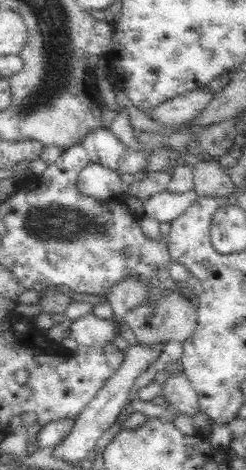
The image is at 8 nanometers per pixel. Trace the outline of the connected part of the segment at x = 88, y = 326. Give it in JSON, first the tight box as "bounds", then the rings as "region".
{"bounds":[68,312,116,347],"region":[[[92,312],[71,321],[68,331],[68,338],[74,339],[80,346],[90,347],[106,346],[107,344],[112,343],[114,335],[116,335],[116,332],[114,331],[114,322],[111,319],[100,319]]]}

